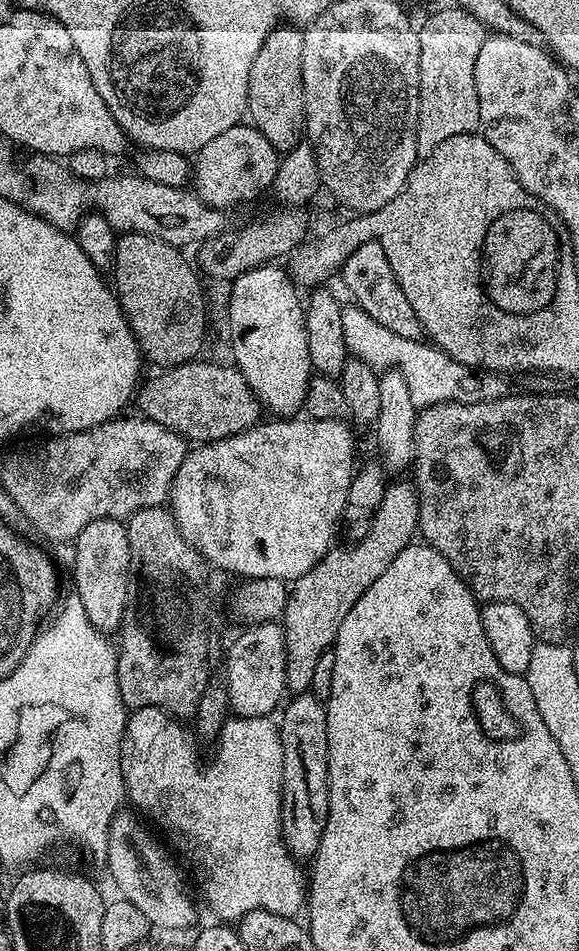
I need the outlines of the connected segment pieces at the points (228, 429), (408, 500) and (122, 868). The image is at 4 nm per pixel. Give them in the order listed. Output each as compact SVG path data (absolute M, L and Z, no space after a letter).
M200 363L178 364L161 371L161 376L153 380L145 379L138 392L139 415L158 422L166 430L174 430L197 445L248 431L261 419L262 405L250 390L246 378L235 366L223 368L220 364Z
M411 479L400 480L389 483L384 489L384 497L377 508L373 524L370 526L369 533L361 540L349 543L349 548L339 548L333 546L328 549L328 553L319 560L315 566L306 574L302 574L291 585L286 602L286 610L282 617L282 627L286 638L286 689L296 694L304 694L309 691L314 682L314 670L318 667L318 658L322 658L324 652L329 651L336 642L338 626L342 626L346 614L350 614L354 602L366 594L366 590L402 554L402 550L413 543L420 526L420 499L416 493L416 485Z
M127 811L117 812L110 826L108 839L106 863L108 872L120 891L117 893L138 906L138 910L146 914L153 929L165 928L168 932L180 932L196 920L196 908L192 905L192 896L188 893L187 886L184 885L184 876L176 869L175 862L168 857L169 849L162 843L161 837L139 815Z

